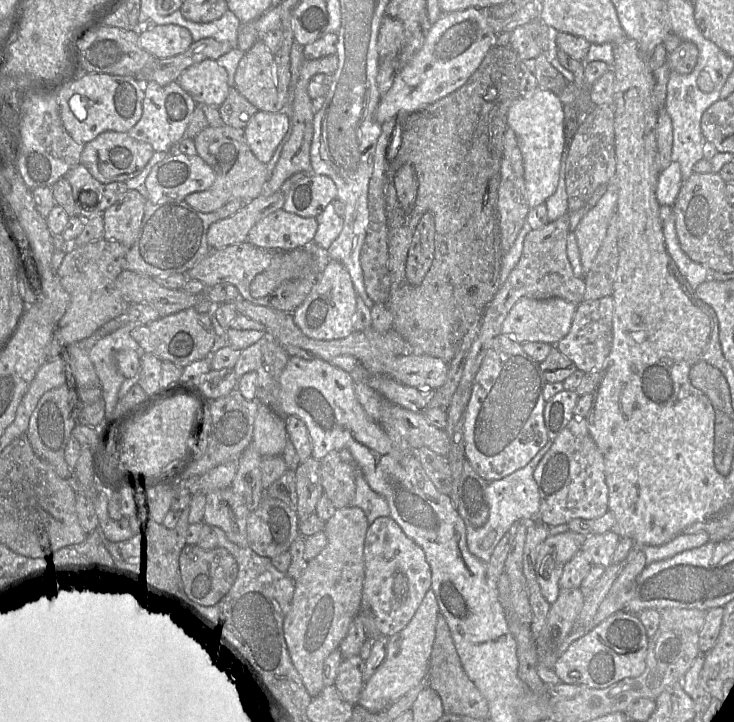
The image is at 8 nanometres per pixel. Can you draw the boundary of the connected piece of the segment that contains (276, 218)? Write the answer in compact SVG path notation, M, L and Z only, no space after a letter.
M278 209L250 229L247 242L266 250L291 251L314 242L317 227L314 217L302 217Z

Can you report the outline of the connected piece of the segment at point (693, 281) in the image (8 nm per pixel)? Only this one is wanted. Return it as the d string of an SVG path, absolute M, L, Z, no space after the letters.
M672 214L663 222L663 235L666 249L677 265L681 274L687 279L690 286L696 288L711 277L711 271L704 265L691 260L681 249L676 229L675 217Z

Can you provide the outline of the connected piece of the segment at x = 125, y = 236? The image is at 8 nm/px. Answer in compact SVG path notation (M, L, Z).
M127 190L103 213L104 239L132 246L141 233L147 199L137 190Z

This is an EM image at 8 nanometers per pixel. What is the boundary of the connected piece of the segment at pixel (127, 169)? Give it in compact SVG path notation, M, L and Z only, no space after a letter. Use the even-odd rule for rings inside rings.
M108 130L100 133L84 146L80 162L88 168L96 180L103 184L116 181L127 181L136 177L154 154L149 143L132 138L128 132Z

